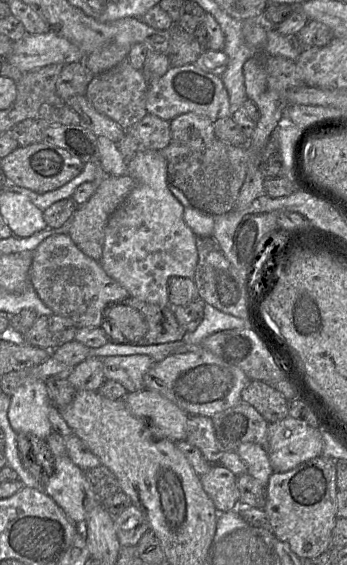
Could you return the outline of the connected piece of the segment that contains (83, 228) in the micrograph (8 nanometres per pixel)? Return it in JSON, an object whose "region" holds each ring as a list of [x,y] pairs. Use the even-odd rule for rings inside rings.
{"region":[[[129,176],[106,177],[96,188],[89,200],[77,206],[71,216],[71,225],[68,235],[76,246],[88,257],[99,262],[102,257],[104,229],[110,216],[122,204],[135,186],[135,181]]]}

